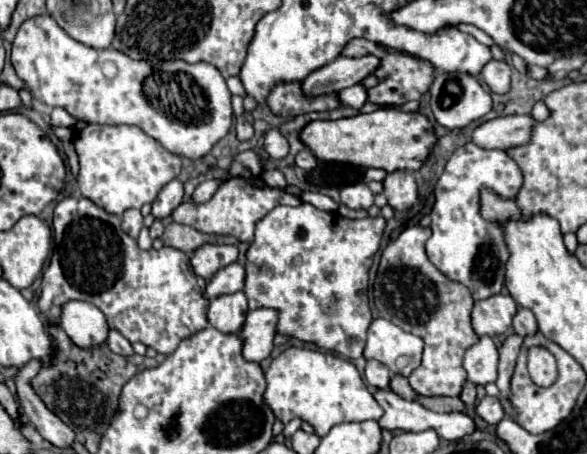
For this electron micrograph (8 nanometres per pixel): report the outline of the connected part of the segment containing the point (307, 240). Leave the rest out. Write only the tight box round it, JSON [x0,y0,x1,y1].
[246,204,386,360]

